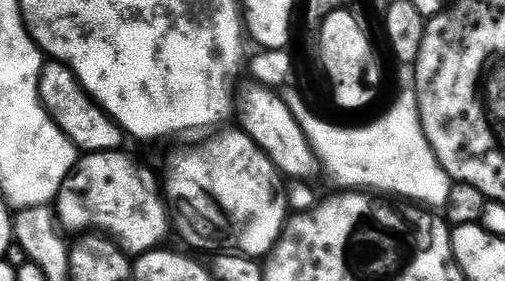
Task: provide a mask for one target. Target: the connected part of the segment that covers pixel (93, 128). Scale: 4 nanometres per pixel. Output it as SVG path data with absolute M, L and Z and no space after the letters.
M47 61L40 76L40 100L57 124L78 147L79 151L99 154L109 150L122 150L124 131L78 82L78 77L63 62Z

